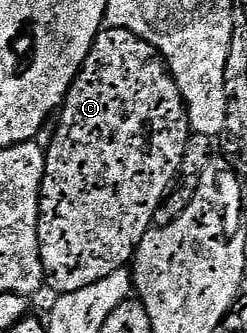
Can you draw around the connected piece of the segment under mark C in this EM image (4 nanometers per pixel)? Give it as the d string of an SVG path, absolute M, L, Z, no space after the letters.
M108 35L98 36L91 46L59 109L55 132L47 144L37 237L45 284L53 294L83 290L132 261L139 242L153 228L155 210L174 187L183 154L191 143L181 95L165 66L140 56L124 44L124 39Z

